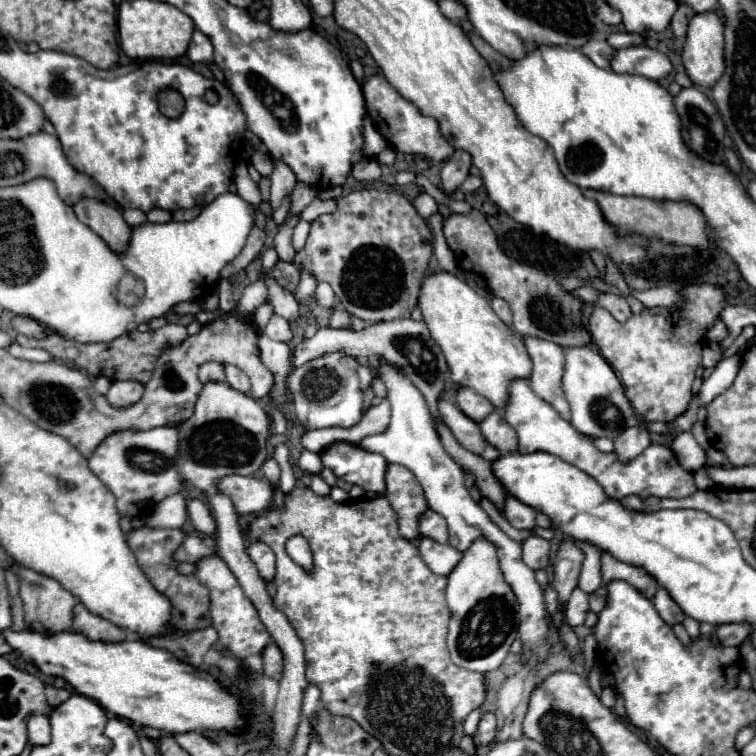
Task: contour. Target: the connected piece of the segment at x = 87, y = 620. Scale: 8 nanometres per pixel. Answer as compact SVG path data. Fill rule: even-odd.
M76 603L76 607L74 607L72 629L82 631L86 637L100 639L100 641L122 641L126 637L124 629L120 629L118 625L110 623L104 617L90 613L82 603Z

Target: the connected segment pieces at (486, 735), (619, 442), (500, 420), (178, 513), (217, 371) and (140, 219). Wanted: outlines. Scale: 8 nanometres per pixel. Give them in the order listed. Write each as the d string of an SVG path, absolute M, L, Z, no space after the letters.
M484 713L478 725L478 733L476 733L476 741L482 745L488 745L490 741L494 741L496 737L496 715L494 713Z
M640 425L628 427L628 431L624 431L614 441L614 445L616 445L616 455L620 457L620 461L630 461L650 445L650 433Z
M492 411L492 415L488 415L482 423L480 423L480 431L484 435L484 439L496 447L502 455L506 453L514 453L518 447L518 437L516 431L506 423L504 413L500 411Z
M176 493L176 495L170 495L168 499L162 499L160 503L156 503L156 507L146 517L146 525L174 529L174 527L182 527L186 517L188 517L186 499L180 493Z
M204 363L200 369L198 369L198 377L202 383L208 383L208 381L224 381L224 367L220 363Z
M126 209L126 211L122 211L122 215L130 227L138 227L138 225L146 223L146 215L140 209Z

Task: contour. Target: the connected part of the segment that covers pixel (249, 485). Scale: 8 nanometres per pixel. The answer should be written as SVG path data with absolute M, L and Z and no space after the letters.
M230 475L220 481L220 491L232 497L236 511L240 515L244 513L264 513L272 505L274 497L274 485L256 477L242 477L242 475Z

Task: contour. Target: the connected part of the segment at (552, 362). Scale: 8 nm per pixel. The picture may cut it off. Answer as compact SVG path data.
M524 337L524 345L534 363L528 379L532 391L548 401L564 419L570 419L570 407L564 399L562 377L564 377L564 349L556 343L548 343L536 337Z

